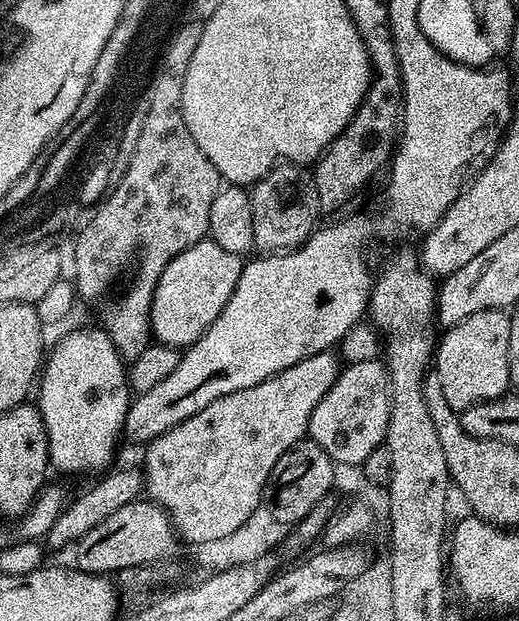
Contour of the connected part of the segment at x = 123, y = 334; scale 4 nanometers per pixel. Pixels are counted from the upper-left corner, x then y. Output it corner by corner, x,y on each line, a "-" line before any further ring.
161,80
157,84
157,92
148,92
147,107
140,117
141,129
137,132
137,145
128,153
129,165
121,176
121,181
112,185
111,191
96,205
93,217
85,224
85,229
77,236
77,245
73,248
73,276
75,292
83,301
97,300
113,284
117,276
117,260
125,260
132,252
141,251
137,260
137,273
129,284
129,289
105,312
103,327
115,342
121,359
131,362
143,354
143,350
151,342
149,319
151,318
151,302
155,294
155,286
167,270
167,266
180,252
195,246
209,235
209,219
211,218
211,202
215,202
215,194
220,192
223,181
219,170
199,150
195,138
191,138
191,130
181,113
181,103
177,101
177,84
173,80

